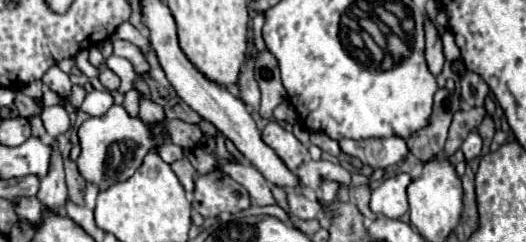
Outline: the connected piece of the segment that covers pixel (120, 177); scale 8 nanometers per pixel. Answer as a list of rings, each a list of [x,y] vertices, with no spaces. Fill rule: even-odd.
[[[110,107],[108,113],[100,115],[100,117],[88,117],[80,129],[78,129],[78,137],[80,137],[80,147],[82,153],[78,157],[78,169],[82,173],[82,177],[86,179],[86,183],[96,185],[98,189],[110,187],[112,183],[124,181],[128,179],[136,167],[140,167],[144,155],[154,147],[160,145],[164,141],[162,137],[162,125],[158,125],[154,129],[154,139],[150,137],[148,127],[142,123],[140,117],[132,119],[124,107]]]

